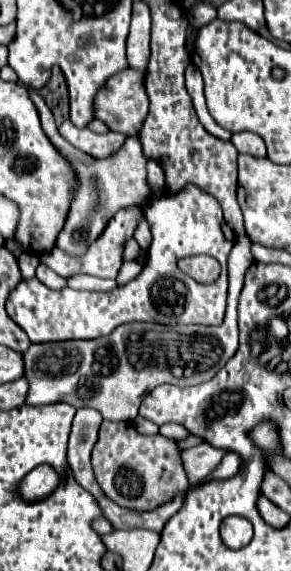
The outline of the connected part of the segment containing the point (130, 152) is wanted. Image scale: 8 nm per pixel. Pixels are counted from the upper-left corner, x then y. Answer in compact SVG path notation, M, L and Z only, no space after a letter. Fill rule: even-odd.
M29 89L29 93L31 93L31 99L33 99L33 103L35 103L37 111L39 111L43 131L47 133L51 143L73 163L73 167L77 169L77 177L79 177L79 189L77 189L75 199L71 203L67 223L65 223L63 231L57 237L57 247L63 249L65 253L73 255L73 257L85 255L89 245L103 233L109 219L121 207L136 206L143 211L143 219L141 219L133 237L146 251L151 244L152 235L150 227L145 221L144 209L145 203L149 201L151 189L147 185L147 175L145 175L147 159L145 159L145 155L141 151L139 137L127 137L127 141L123 143L123 147L119 147L119 151L115 151L115 155L109 155L107 159L95 159L95 157L87 155L85 151L79 151L77 147L71 147L71 143L67 143L67 139L63 139L59 135L53 113L49 111L43 97L35 89Z

